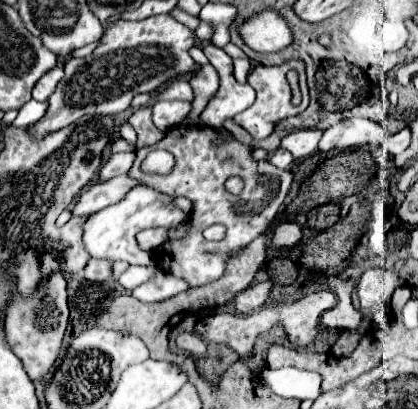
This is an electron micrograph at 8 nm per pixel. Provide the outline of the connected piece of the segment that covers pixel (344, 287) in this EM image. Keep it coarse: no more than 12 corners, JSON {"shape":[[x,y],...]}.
{"shape":[[329,278],[337,308],[323,314],[325,328],[357,328],[363,314],[353,308],[355,282]]}

